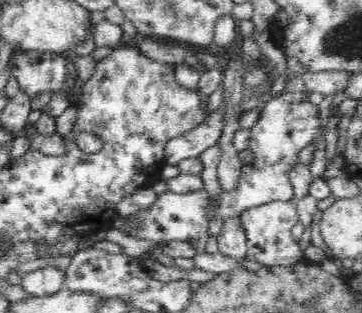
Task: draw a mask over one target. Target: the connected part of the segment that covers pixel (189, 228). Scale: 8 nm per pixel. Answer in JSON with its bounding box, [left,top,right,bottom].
[133,189,209,254]

